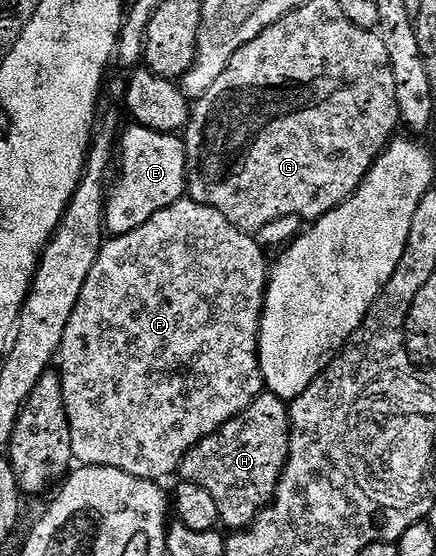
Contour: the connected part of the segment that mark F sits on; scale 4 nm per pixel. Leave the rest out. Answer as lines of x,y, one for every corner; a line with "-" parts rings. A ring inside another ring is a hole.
185,196
179,198
174,204
170,204
170,208
162,208
162,212
154,212
154,216
150,216
150,220
146,220
146,224
142,224
142,228
134,228
134,232
118,234
109,237
105,241
100,248
98,260
94,260
94,268
90,268
90,276
86,276
86,284
82,284
82,292
78,296
78,304
70,316
70,324
66,324
66,332
62,336
62,344
58,355
58,373
62,380
62,392
64,393
64,403
68,413
68,438
72,441
72,456
77,463
86,466
109,466
115,470
129,473
130,476
163,480
162,478
166,477
167,474
172,474
179,468
180,461
183,460
184,453
187,450
194,449
203,438
208,438
211,434
213,437
230,419
238,417
265,389
264,377
260,375
260,356
258,351
260,349
260,317
264,311
264,293
268,287
270,258
268,262
263,248
255,242
256,240
253,235
247,234
244,230
239,230
234,224
230,224
230,220
226,220
226,216
222,216
222,212
218,212
207,202
193,202
191,197

